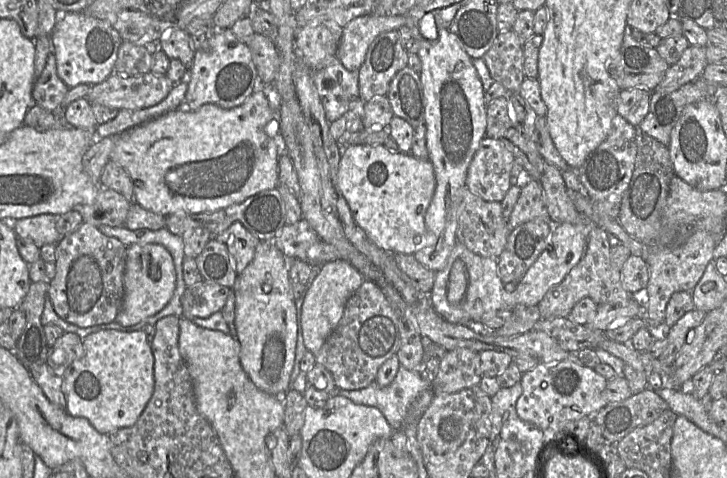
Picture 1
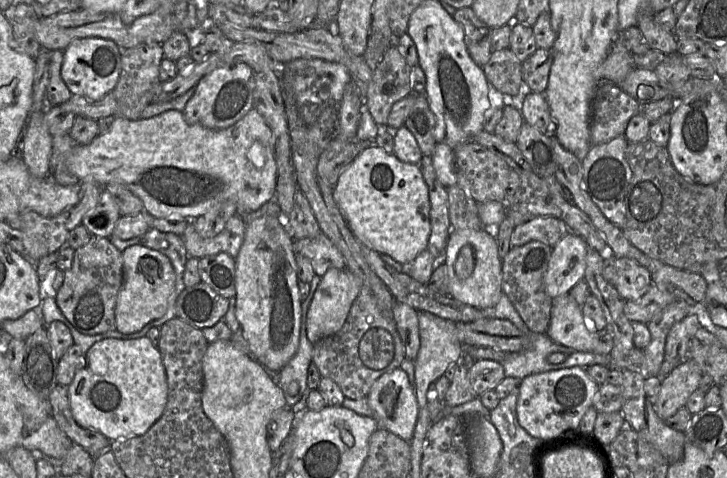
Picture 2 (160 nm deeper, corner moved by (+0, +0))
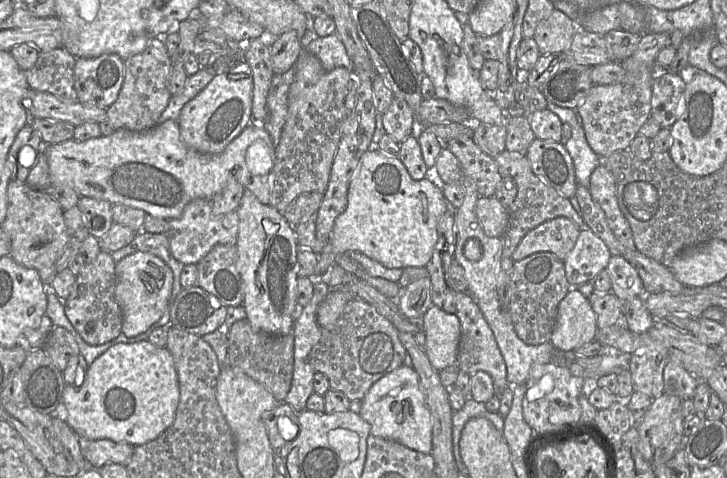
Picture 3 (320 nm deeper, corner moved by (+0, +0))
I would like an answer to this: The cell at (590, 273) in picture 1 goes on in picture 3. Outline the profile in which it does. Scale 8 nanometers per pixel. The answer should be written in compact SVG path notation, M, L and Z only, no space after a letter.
M503 151L495 158L502 177L512 177L517 184L517 195L508 208L508 226L502 236L503 253L505 257L512 257L522 238L532 229L545 221L556 217L567 217L575 222L581 231L588 229L582 216L573 208L570 200L554 188L539 179L532 171L529 160L518 152Z

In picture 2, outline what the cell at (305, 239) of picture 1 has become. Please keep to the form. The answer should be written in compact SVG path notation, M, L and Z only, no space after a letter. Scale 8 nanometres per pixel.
M323 232L311 238L294 239L293 249L310 259L318 276L322 277L330 268L346 268L343 255Z

